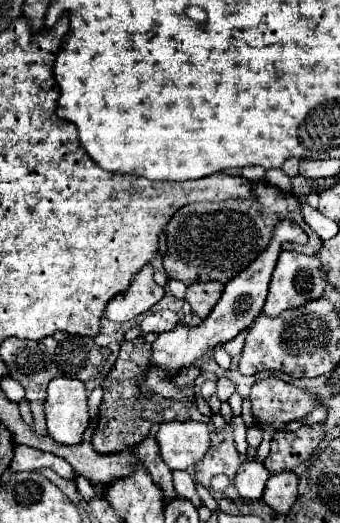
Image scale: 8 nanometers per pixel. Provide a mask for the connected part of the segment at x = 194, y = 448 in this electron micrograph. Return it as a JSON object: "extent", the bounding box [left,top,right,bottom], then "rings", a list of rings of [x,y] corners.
{"extent":[156,421,210,471],"rings":[[[170,421],[160,425],[156,443],[160,447],[160,457],[172,471],[188,469],[206,455],[210,431],[200,421]]]}

